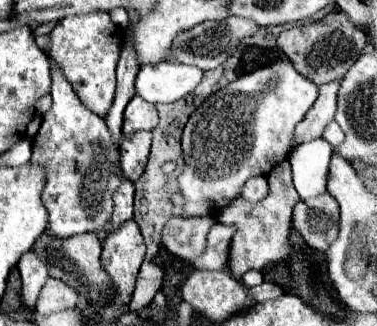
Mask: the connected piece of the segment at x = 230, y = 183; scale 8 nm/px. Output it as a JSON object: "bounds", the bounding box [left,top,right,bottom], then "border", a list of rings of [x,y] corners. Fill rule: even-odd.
{"bounds":[179,59,317,217],"border":[[[279,59],[271,65],[265,65],[265,67],[259,67],[251,73],[245,73],[241,77],[237,77],[235,81],[231,81],[227,87],[219,89],[217,93],[209,95],[201,105],[199,109],[195,109],[195,113],[189,117],[187,125],[185,125],[185,131],[183,131],[183,155],[185,155],[185,169],[183,173],[179,175],[179,189],[181,189],[181,195],[185,197],[185,205],[183,205],[183,215],[189,217],[189,215],[211,215],[215,217],[225,205],[231,203],[231,199],[235,199],[241,191],[241,185],[253,177],[253,175],[267,175],[283,157],[287,157],[287,153],[291,151],[291,143],[293,143],[293,129],[295,125],[305,117],[305,113],[309,111],[309,107],[315,103],[317,99],[317,85],[313,81],[307,81],[305,75],[301,75],[295,67],[293,67],[293,61],[289,59]]]}

